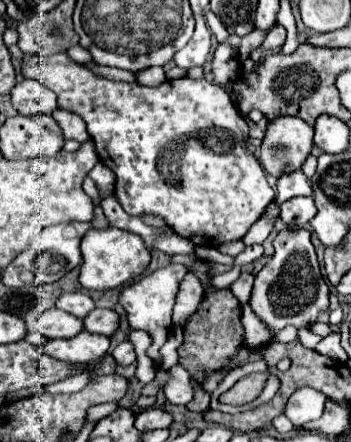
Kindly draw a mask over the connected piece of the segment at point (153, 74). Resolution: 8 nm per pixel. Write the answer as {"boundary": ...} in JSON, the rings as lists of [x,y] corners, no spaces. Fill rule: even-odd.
{"boundary":[[[147,68],[137,74],[137,82],[145,84],[145,86],[159,86],[165,80],[167,80],[167,76],[165,76],[163,68]]]}

